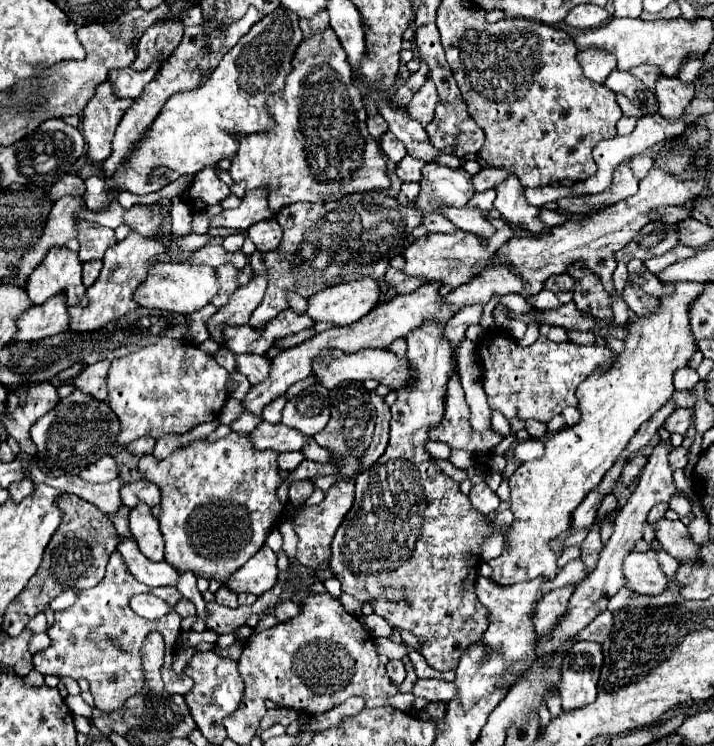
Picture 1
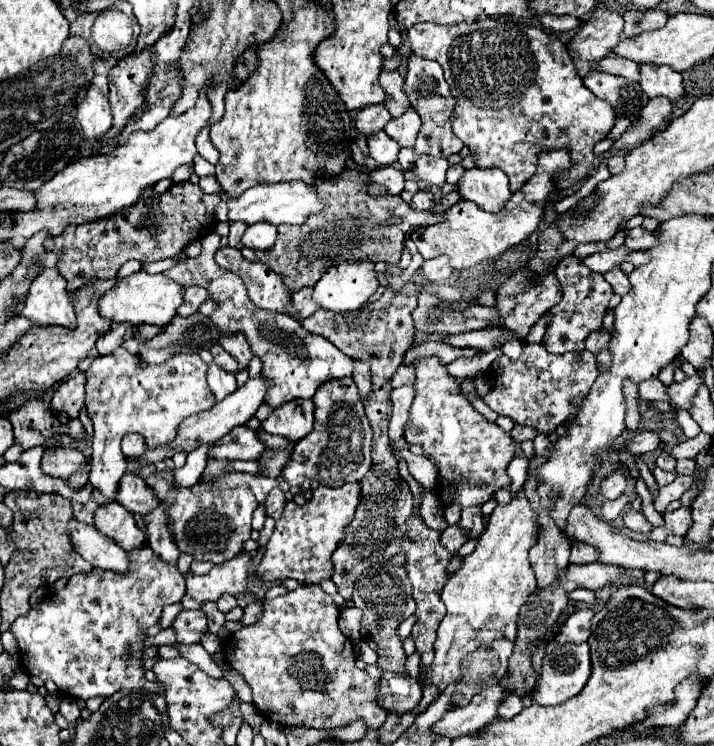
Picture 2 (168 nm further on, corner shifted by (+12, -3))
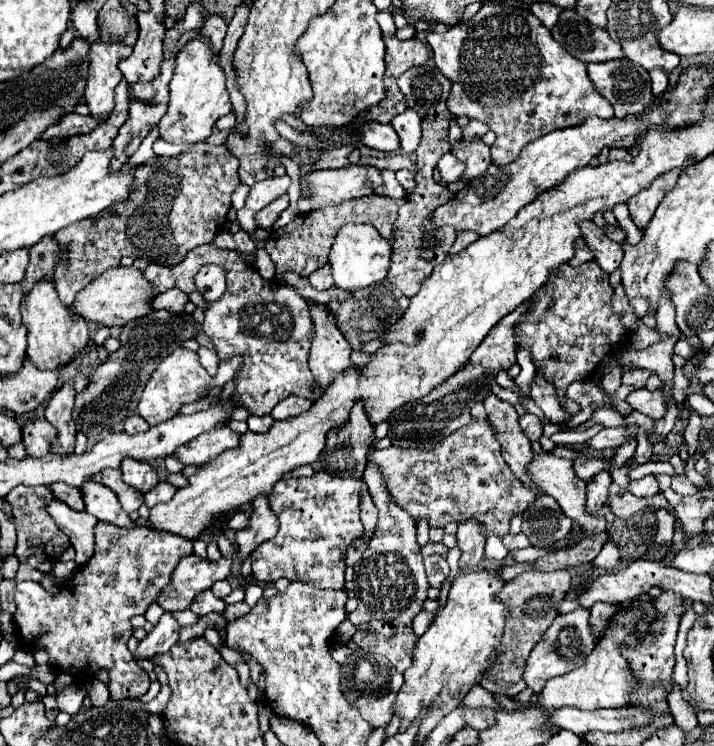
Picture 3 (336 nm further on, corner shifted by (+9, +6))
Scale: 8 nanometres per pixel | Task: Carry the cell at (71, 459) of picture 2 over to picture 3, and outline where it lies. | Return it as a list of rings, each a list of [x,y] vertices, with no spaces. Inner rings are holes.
[[[35,419],[29,421],[23,427],[23,443],[27,447],[27,453],[31,457],[45,457],[53,453],[53,445],[57,439],[57,431],[55,427],[51,427],[51,423],[47,423],[45,419]]]

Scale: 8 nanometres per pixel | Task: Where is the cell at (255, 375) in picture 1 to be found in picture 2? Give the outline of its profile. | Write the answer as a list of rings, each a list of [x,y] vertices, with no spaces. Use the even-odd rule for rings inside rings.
[[[216,342],[216,344],[212,344],[212,348],[210,348],[210,354],[212,354],[212,358],[214,358],[214,362],[220,366],[220,368],[224,368],[226,372],[232,372],[232,374],[236,374],[236,360]]]

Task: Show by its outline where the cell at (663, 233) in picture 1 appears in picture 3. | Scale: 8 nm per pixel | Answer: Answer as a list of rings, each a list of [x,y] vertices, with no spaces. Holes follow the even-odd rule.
[[[579,241],[577,243],[577,249],[575,249],[575,257],[569,261],[569,265],[583,265],[583,263],[587,263],[587,261],[593,261],[595,259],[595,255],[593,255],[593,251],[591,251],[591,247],[587,245],[587,243],[583,243],[583,241]]]

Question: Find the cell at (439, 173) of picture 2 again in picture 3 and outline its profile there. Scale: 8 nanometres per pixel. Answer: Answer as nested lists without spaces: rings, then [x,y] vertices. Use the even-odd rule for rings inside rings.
[[[445,153],[445,155],[439,159],[437,169],[439,169],[441,179],[443,179],[445,183],[455,183],[455,181],[461,177],[461,173],[463,173],[465,167],[463,167],[463,163],[461,163],[459,159],[455,159],[453,153]]]

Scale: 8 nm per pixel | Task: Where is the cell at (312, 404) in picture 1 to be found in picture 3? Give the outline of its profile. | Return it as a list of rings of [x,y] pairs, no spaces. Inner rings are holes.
[[[291,395],[291,397],[283,399],[283,401],[271,411],[271,417],[273,417],[275,421],[299,417],[299,415],[303,415],[305,411],[309,411],[311,405],[313,405],[313,401],[303,399],[303,397],[297,397],[297,395]]]

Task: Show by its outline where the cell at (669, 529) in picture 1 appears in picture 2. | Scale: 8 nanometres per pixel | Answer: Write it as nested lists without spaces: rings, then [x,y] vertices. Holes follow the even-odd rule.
[[[634,508],[626,510],[626,514],[624,514],[624,526],[630,528],[630,530],[636,530],[636,532],[642,532],[642,534],[646,534],[646,532],[652,530],[652,524],[646,520],[646,516],[640,510],[634,510]]]

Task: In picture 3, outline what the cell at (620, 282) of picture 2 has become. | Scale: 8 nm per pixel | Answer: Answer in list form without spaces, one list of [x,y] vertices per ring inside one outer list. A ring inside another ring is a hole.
[[[589,221],[581,223],[581,231],[583,231],[583,235],[585,235],[587,245],[591,245],[593,251],[595,251],[595,261],[597,261],[609,275],[615,273],[615,271],[619,269],[621,259],[623,259],[623,249],[621,249],[621,245],[615,243],[615,241],[611,241],[611,239],[605,235],[605,231],[603,231],[601,227],[597,227],[595,223],[589,223]]]

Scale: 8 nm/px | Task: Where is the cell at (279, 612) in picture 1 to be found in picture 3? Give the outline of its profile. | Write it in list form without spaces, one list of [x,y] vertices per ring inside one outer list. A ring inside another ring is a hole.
[[[241,601],[241,603],[235,603],[235,605],[227,605],[227,609],[223,611],[223,617],[225,617],[227,621],[233,621],[233,619],[237,619],[237,617],[247,615],[249,611],[251,611],[249,605],[247,605],[245,601]]]

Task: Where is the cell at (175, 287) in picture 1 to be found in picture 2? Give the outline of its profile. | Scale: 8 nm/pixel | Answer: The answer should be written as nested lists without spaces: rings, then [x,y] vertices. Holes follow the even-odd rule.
[[[140,270],[128,278],[120,278],[116,286],[112,286],[98,302],[98,312],[102,318],[118,324],[128,322],[136,326],[138,324],[166,326],[176,316],[176,308],[182,304],[182,294],[184,294],[184,286],[176,284],[174,280],[168,280],[162,274],[150,276],[144,270]]]

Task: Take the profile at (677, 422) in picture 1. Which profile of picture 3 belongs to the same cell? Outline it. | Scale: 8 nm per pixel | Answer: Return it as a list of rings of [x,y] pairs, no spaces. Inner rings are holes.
[[[613,427],[613,429],[601,429],[595,437],[589,439],[591,449],[617,449],[629,441],[629,429],[627,427]]]

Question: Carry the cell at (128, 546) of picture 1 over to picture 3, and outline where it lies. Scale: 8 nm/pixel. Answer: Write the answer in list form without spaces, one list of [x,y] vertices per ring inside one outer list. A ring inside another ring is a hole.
[[[53,501],[47,509],[49,509],[49,515],[55,519],[55,523],[59,525],[59,529],[69,535],[71,545],[75,547],[75,563],[85,565],[95,551],[97,519],[93,515],[87,515],[85,511],[83,513],[73,511],[61,501]]]

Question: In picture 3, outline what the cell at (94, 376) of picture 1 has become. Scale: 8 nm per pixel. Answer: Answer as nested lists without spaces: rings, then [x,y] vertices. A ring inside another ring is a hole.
[[[65,383],[61,389],[57,389],[45,409],[47,421],[57,429],[59,439],[55,445],[57,453],[71,453],[75,445],[75,423],[71,419],[73,403],[75,403],[75,387],[73,383]]]

